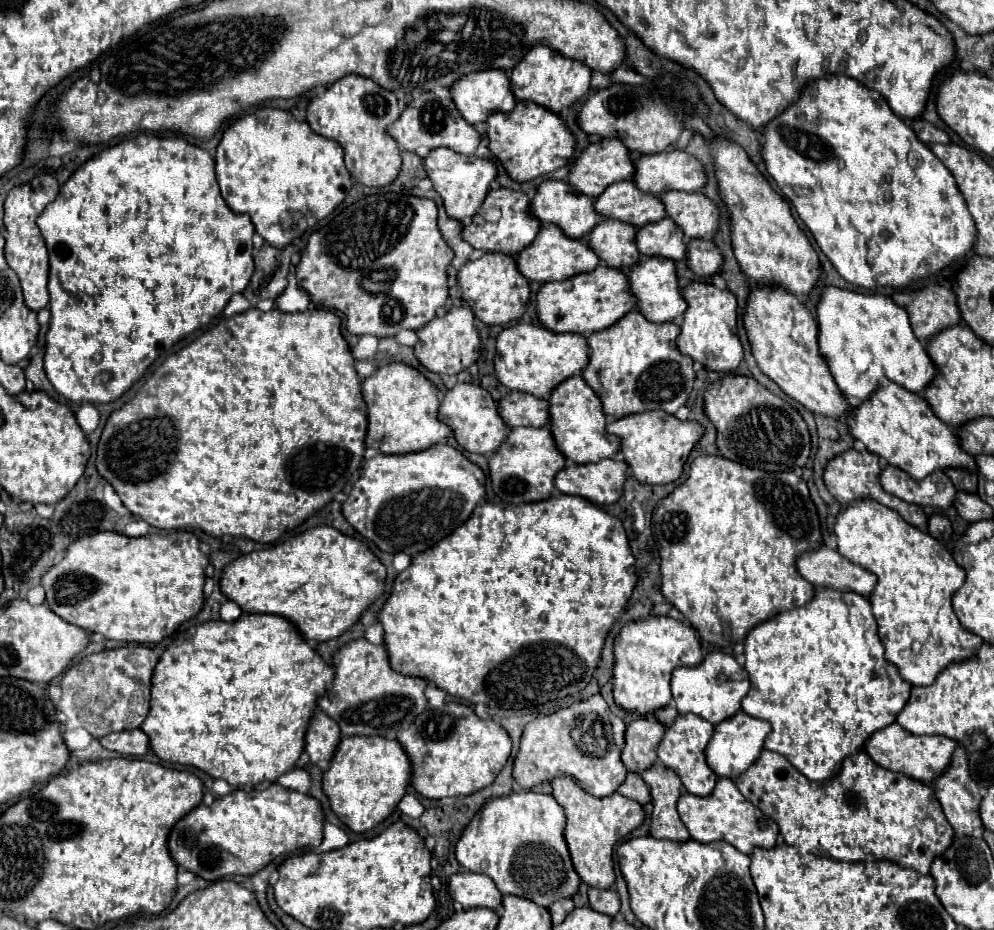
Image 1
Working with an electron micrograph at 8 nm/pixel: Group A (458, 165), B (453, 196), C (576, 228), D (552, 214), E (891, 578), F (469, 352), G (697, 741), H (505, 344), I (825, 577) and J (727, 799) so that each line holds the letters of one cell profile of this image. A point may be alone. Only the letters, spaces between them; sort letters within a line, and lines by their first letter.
A B
C D
E
F
G
H
I
J

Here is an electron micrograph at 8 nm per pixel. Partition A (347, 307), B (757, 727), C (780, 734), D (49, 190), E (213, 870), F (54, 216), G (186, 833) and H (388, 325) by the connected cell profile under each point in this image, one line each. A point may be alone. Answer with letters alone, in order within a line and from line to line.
A H
B
C
D
E G
F

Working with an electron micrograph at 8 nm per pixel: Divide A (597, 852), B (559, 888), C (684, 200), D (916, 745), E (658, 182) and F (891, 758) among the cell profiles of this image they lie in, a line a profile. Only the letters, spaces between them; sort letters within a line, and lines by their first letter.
A
B
C
D F
E

